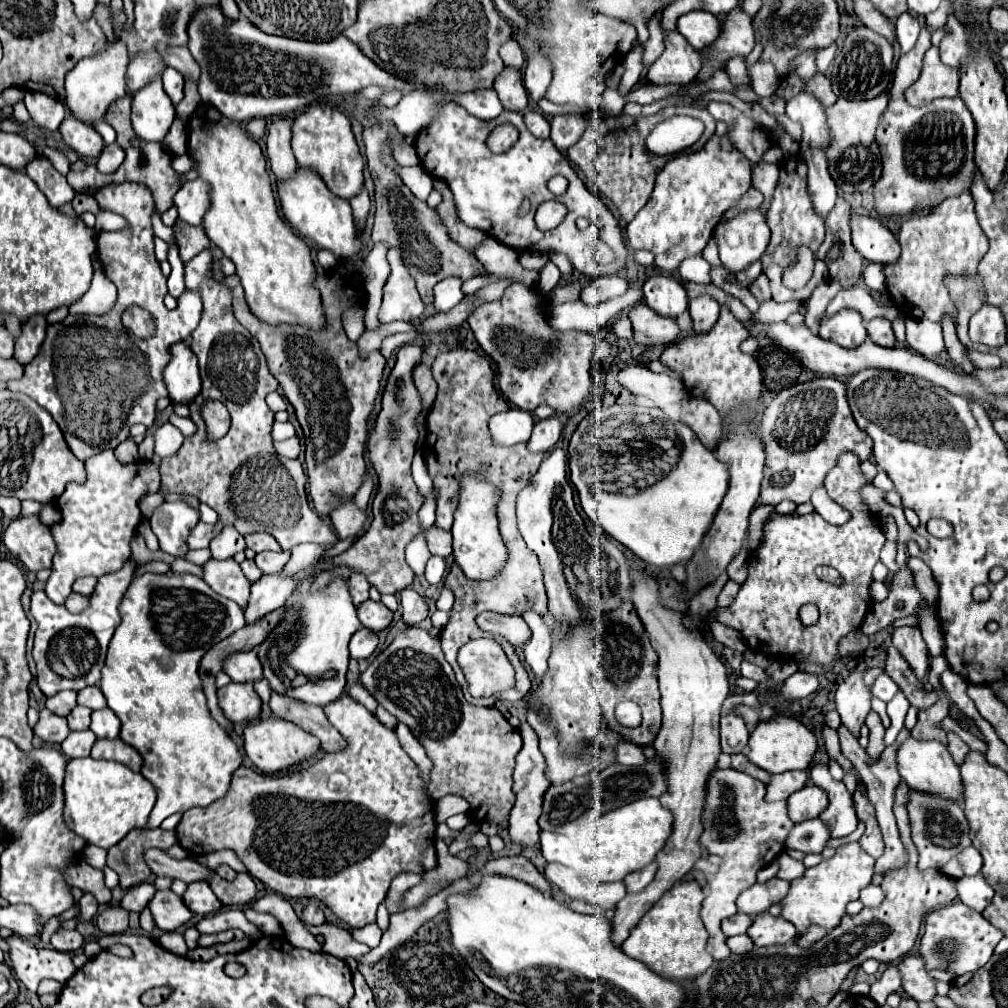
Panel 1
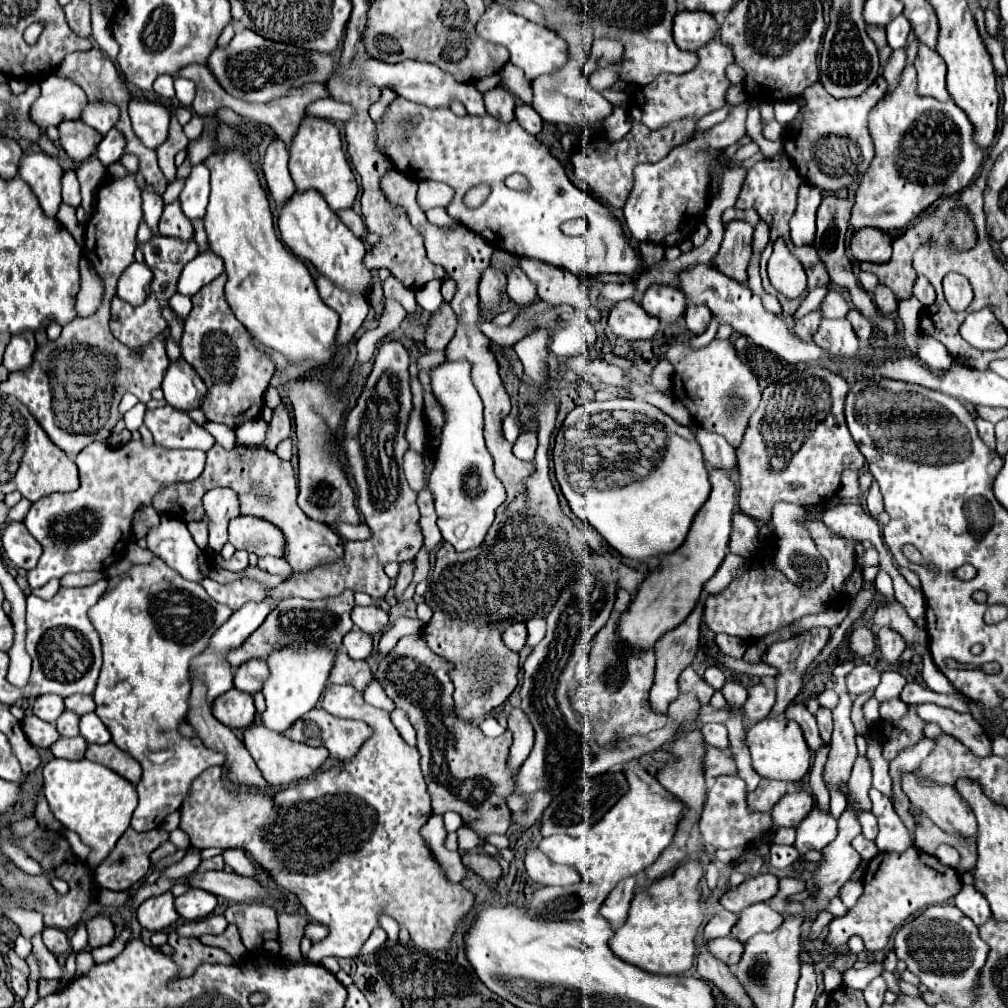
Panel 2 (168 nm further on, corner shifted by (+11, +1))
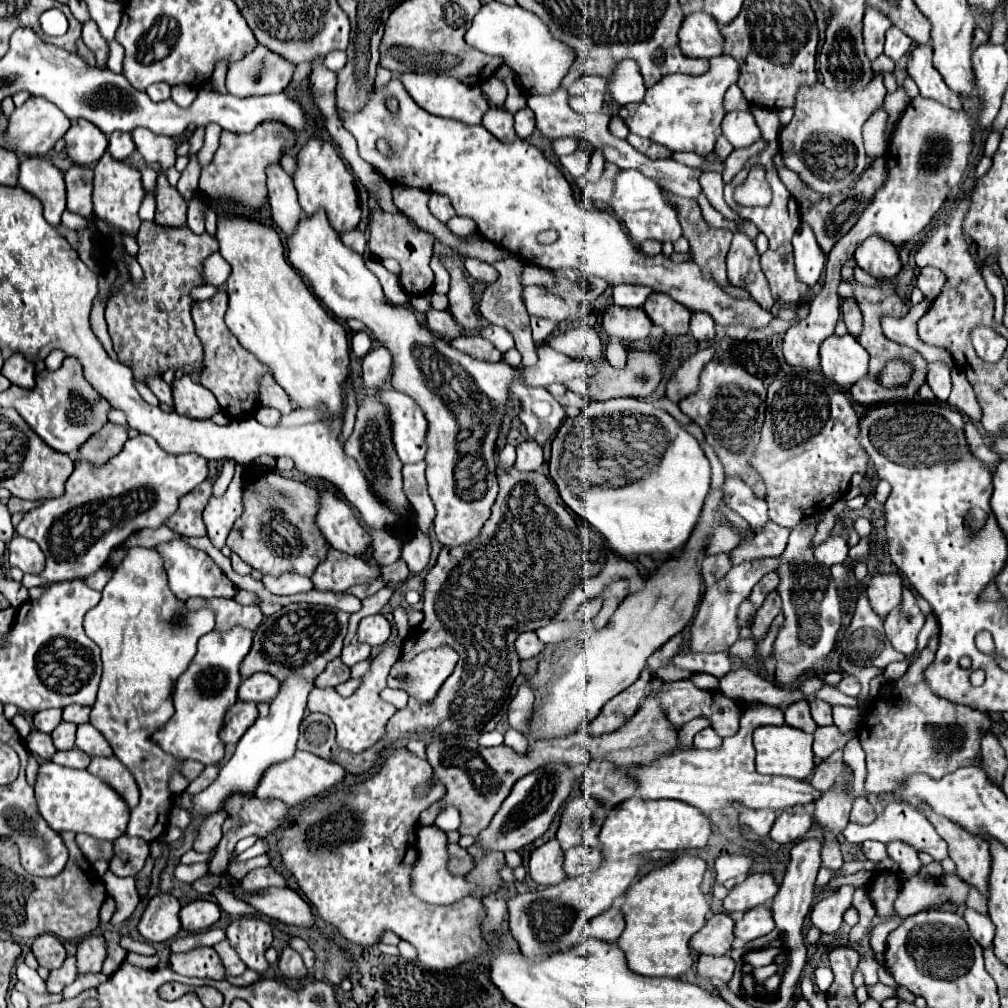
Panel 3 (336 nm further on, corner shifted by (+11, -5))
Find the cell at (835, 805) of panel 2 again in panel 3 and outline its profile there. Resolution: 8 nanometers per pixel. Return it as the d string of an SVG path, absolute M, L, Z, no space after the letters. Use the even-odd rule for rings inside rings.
M888 804L888 808L884 808L882 816L878 816L870 826L854 826L854 824L848 824L842 835L848 842L854 842L854 844L862 844L867 840L878 840L878 842L884 842L884 844L904 842L904 844L916 848L918 852L930 854L938 862L948 856L946 842L938 836L938 832L928 822L928 818L924 814L920 814L916 808L912 810L912 806L906 806L906 804ZM849 828L854 828L854 831L848 831Z

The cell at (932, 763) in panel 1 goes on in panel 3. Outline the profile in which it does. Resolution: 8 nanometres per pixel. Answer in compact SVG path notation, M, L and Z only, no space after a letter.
M928 812L926 818L932 822L936 832L946 840L948 854L956 864L956 874L976 888L980 894L988 896L988 876L990 876L990 850L984 838L978 838L964 828L956 826L944 816Z

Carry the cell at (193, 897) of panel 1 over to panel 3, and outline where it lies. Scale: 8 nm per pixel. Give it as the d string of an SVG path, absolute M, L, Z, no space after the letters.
M194 900L180 910L180 922L186 932L202 932L212 928L220 918L220 908L208 900Z

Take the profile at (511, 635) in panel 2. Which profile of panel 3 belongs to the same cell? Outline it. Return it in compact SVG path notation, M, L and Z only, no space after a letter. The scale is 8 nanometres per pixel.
M522 632L516 640L516 652L522 660L526 658L534 658L538 654L542 654L546 650L546 646L538 640L536 632Z

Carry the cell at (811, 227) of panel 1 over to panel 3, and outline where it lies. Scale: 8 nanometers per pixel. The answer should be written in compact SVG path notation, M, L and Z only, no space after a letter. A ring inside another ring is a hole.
M772 140L772 142L766 144L766 148L764 148L762 152L758 152L756 156L752 156L752 158L746 162L746 166L734 176L734 180L724 186L724 200L726 200L726 204L728 204L740 218L752 220L752 222L758 226L758 230L768 236L770 248L762 254L760 264L762 264L762 272L764 272L766 278L768 278L768 284L770 284L770 290L772 290L774 300L776 300L776 302L786 302L786 304L798 304L798 302L802 302L802 300L808 296L808 286L806 286L804 282L800 282L800 280L796 278L796 274L794 274L794 258L792 258L792 244L790 244L790 240L792 240L792 234L794 234L794 232L798 230L798 226L802 224L802 218L800 218L800 208L798 208L796 198L788 192L788 188L786 188L786 186L782 184L782 180L778 178L778 172L776 172L776 166L774 166L774 156L776 156L776 152L778 152L778 142ZM756 164L760 164L760 166L766 168L768 182L770 182L772 192L774 192L774 198L772 198L772 202L770 202L768 208L744 208L744 206L736 204L734 198L732 198L734 188L736 188L740 182L744 182L744 178L746 178L750 166L756 166Z

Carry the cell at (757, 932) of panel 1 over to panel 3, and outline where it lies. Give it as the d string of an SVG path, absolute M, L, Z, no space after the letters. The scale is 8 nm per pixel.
M756 906L748 910L740 922L736 922L734 936L744 942L752 942L754 938L760 938L772 930L774 930L774 918L770 908Z

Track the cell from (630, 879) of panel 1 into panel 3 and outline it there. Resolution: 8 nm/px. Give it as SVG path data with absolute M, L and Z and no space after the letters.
M618 904L612 906L610 910L606 910L604 914L596 916L588 926L588 936L598 938L608 944L614 944L622 932L624 932L624 916L622 916Z

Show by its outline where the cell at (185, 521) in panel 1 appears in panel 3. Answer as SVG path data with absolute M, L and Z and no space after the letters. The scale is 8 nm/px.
M184 540L166 542L166 544L158 546L156 550L160 554L164 554L164 566L166 566L166 572L168 572L168 586L174 592L174 596L180 598L182 602L192 598L192 596L234 598L240 592L240 588L214 564L214 560L206 552L190 548Z

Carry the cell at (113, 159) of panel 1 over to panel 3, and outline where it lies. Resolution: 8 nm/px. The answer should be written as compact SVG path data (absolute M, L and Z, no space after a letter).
M116 132L116 134L110 134L108 140L110 140L108 152L110 152L116 160L126 160L126 158L130 158L130 156L136 152L136 146L134 146L130 134Z

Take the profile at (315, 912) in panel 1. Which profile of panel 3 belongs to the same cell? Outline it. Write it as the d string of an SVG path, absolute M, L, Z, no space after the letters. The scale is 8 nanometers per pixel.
M290 946L282 950L278 966L280 966L280 972L282 972L282 976L284 976L286 980L304 980L306 974L308 974L306 966L302 964L300 954L294 952Z

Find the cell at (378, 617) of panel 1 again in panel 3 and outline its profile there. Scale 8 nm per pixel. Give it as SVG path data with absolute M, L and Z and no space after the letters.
M382 614L366 616L358 626L358 640L370 646L382 646L390 636L390 624Z

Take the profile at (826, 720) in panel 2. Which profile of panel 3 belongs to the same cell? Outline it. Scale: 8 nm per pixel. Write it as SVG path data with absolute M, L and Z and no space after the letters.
M812 700L810 702L812 718L816 720L818 726L830 726L832 724L832 706L824 700Z

